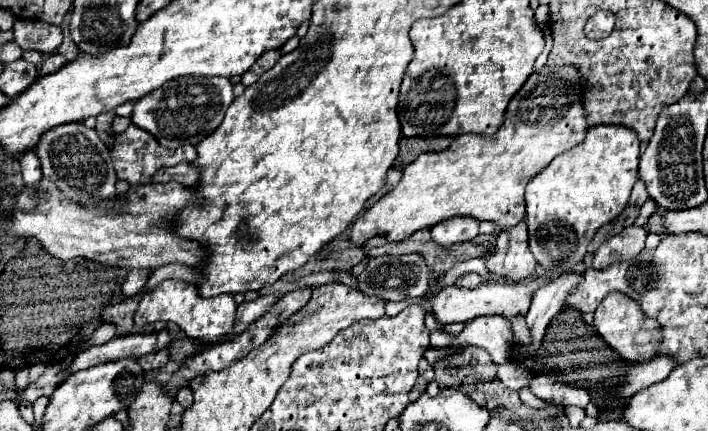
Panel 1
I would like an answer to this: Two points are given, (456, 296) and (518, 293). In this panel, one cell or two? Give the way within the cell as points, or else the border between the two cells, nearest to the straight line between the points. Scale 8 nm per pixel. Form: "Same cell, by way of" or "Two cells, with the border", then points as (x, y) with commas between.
Same cell, by way of (487, 296)

